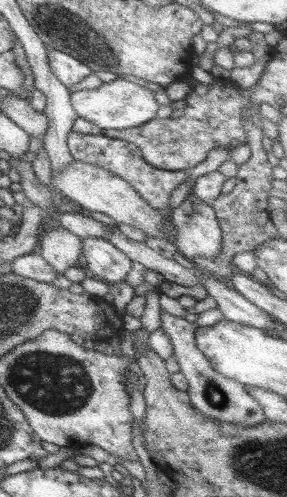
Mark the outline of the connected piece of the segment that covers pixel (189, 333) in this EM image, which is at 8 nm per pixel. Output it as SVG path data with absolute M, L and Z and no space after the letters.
M162 311L160 326L168 335L172 346L174 346L174 357L180 366L180 374L186 379L187 393L191 405L198 411L222 421L232 423L240 427L256 427L258 423L265 421L264 412L254 397L248 393L248 389L236 381L219 375L211 366L206 357L198 350L195 343L195 323L189 323L185 317L178 318Z

